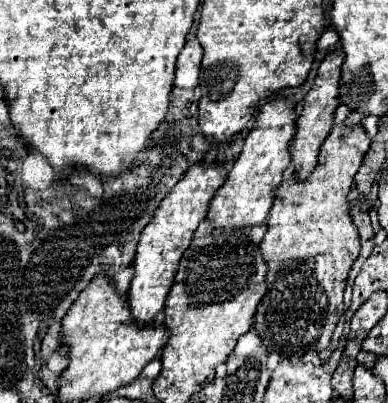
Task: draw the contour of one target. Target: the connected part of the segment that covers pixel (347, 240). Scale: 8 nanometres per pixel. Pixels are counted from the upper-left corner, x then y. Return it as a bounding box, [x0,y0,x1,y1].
[255,124,371,358]

